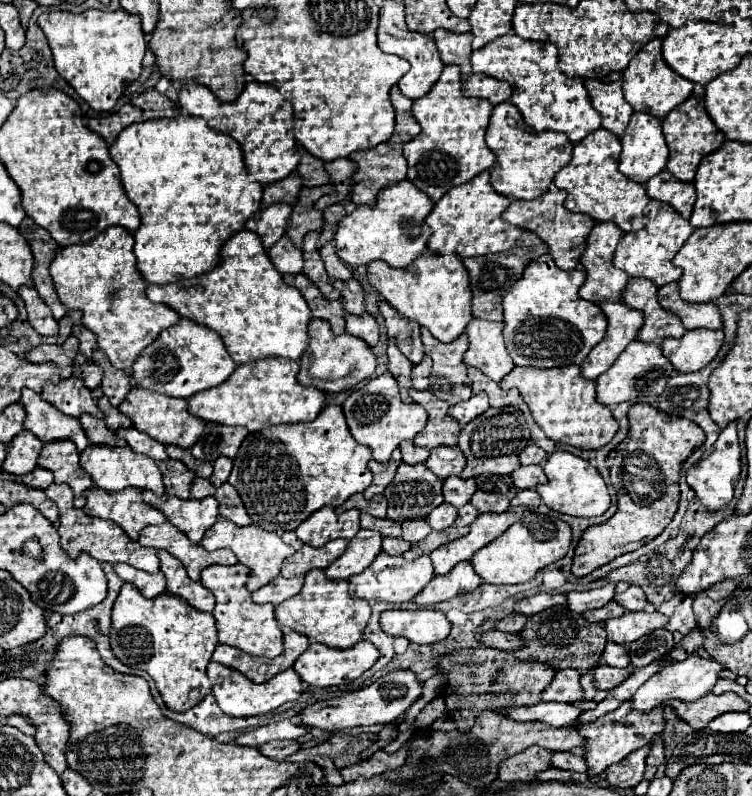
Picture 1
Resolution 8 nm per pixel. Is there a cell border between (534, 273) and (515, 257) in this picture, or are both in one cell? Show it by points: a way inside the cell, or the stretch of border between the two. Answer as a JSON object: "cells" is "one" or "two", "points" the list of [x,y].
{"cells":"two","points":[[502,322],[503,308],[501,303],[503,302],[503,297],[511,290],[517,279],[521,278],[525,267],[533,259],[548,254]]}

